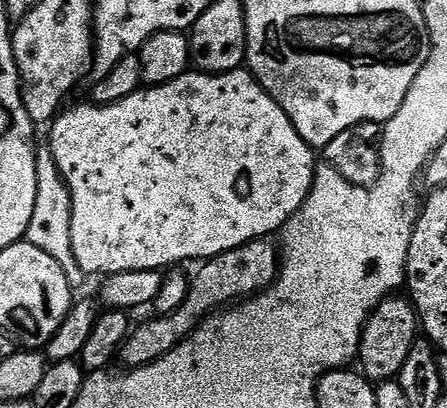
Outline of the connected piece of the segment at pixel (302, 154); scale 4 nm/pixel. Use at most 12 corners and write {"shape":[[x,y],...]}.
{"shape":[[250,70],[60,110],[84,276],[274,236],[316,152]]}

